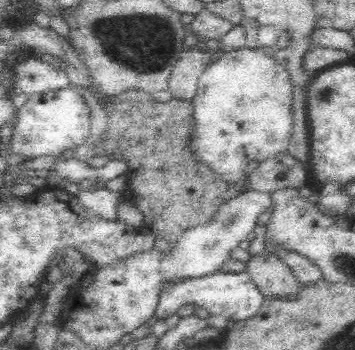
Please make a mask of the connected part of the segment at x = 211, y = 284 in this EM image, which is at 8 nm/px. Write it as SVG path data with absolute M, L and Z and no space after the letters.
M248 270L243 272L220 272L212 273L199 279L184 279L183 282L174 283L171 290L164 291L160 297L157 308L157 318L164 320L177 313L184 305L194 303L205 308L211 315L224 315L227 320L242 321L252 318L262 306L265 296L252 282Z

